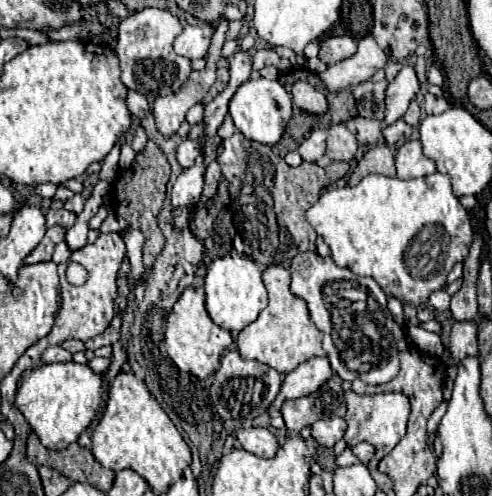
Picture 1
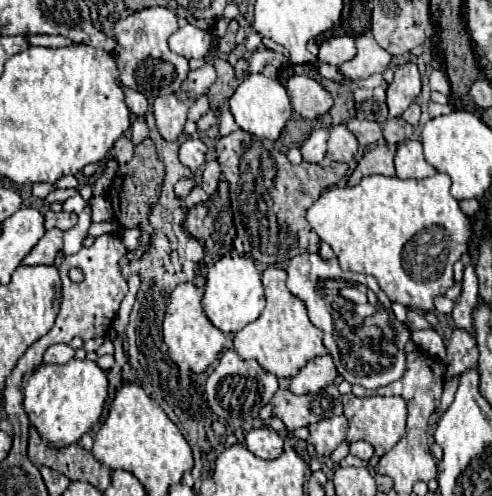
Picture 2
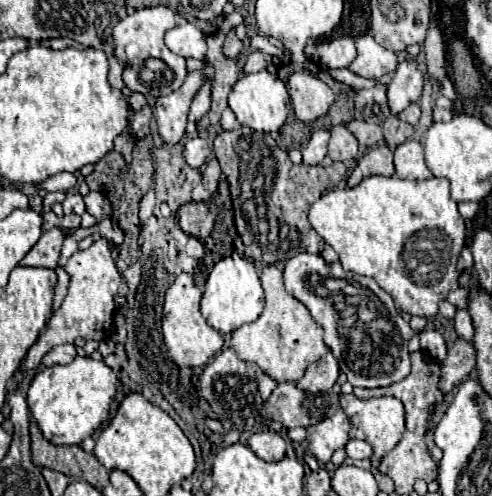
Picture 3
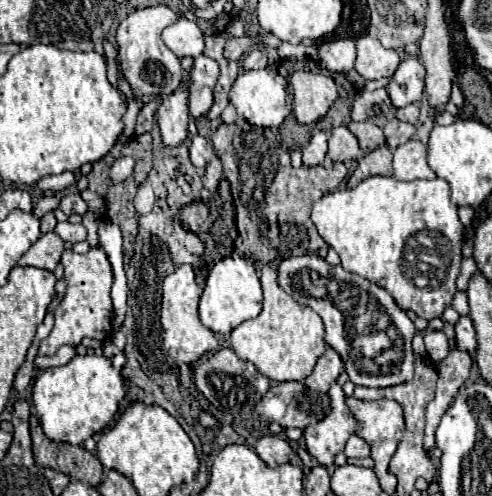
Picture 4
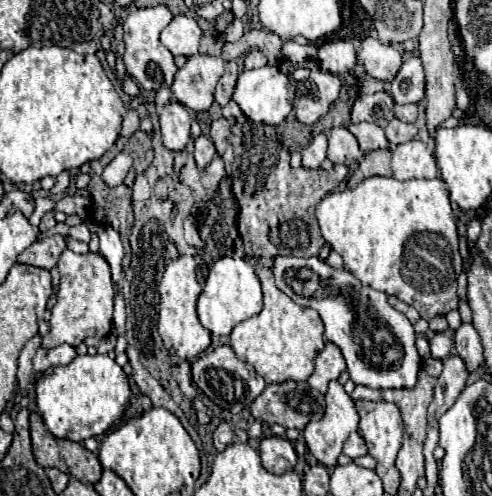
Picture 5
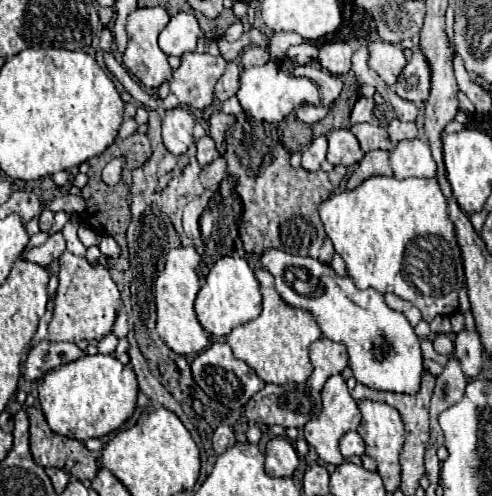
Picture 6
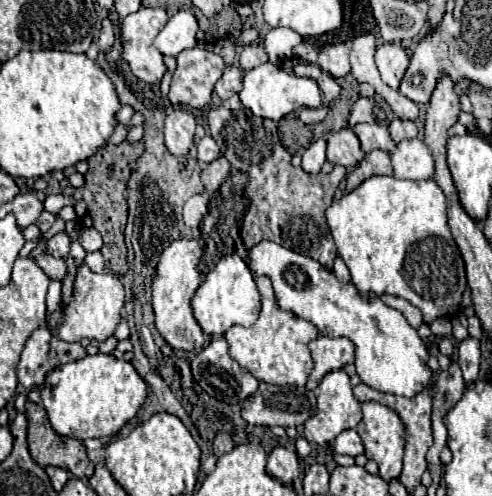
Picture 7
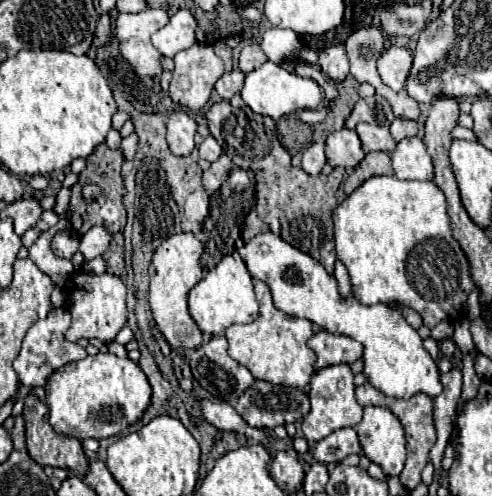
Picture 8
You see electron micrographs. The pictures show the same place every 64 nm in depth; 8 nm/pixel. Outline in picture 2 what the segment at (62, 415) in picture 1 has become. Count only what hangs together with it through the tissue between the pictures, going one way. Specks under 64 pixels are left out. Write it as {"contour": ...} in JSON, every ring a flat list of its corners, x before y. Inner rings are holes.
{"contour":[[70,360,66,364,42,364,26,380,22,408,40,438,52,448,66,448,90,432,102,416,108,398,106,372,90,360]]}

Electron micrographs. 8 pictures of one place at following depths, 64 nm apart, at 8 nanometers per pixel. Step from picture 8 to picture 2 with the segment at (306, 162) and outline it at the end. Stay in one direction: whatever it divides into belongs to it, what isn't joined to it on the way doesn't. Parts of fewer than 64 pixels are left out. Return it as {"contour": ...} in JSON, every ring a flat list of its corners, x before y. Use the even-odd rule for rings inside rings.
{"contour":[[316,128,300,148,302,158,306,162,322,162,322,158,326,156,326,142,328,142,328,130]]}

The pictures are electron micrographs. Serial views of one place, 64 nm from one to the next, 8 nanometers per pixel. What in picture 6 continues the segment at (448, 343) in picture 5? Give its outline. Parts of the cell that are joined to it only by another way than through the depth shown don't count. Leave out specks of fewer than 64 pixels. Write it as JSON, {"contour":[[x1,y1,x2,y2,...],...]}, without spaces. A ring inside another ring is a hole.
{"contour":[[438,334,432,344,434,344,434,350,438,354,442,354,442,356,450,356,452,350,454,350,454,342,446,334]]}

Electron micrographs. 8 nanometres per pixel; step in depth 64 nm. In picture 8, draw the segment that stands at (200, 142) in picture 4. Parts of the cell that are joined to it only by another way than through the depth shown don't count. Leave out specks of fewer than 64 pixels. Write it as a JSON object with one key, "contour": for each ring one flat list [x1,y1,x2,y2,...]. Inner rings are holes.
{"contour":[[208,136,208,138,204,138,204,140,200,142,200,146,198,146,198,154,200,154,202,160,206,160,206,162,214,162,214,160,222,154,222,146,220,146,212,136]]}

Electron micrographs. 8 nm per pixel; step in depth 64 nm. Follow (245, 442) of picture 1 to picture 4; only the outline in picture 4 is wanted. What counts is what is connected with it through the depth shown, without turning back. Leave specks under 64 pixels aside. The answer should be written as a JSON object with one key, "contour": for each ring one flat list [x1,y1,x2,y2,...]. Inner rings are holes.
{"contour":[[268,434,268,436,260,436,256,438,256,444,254,444,254,450,256,454,268,464,268,466,276,466,276,464,284,464,290,460,290,444,276,436,276,434]]}

